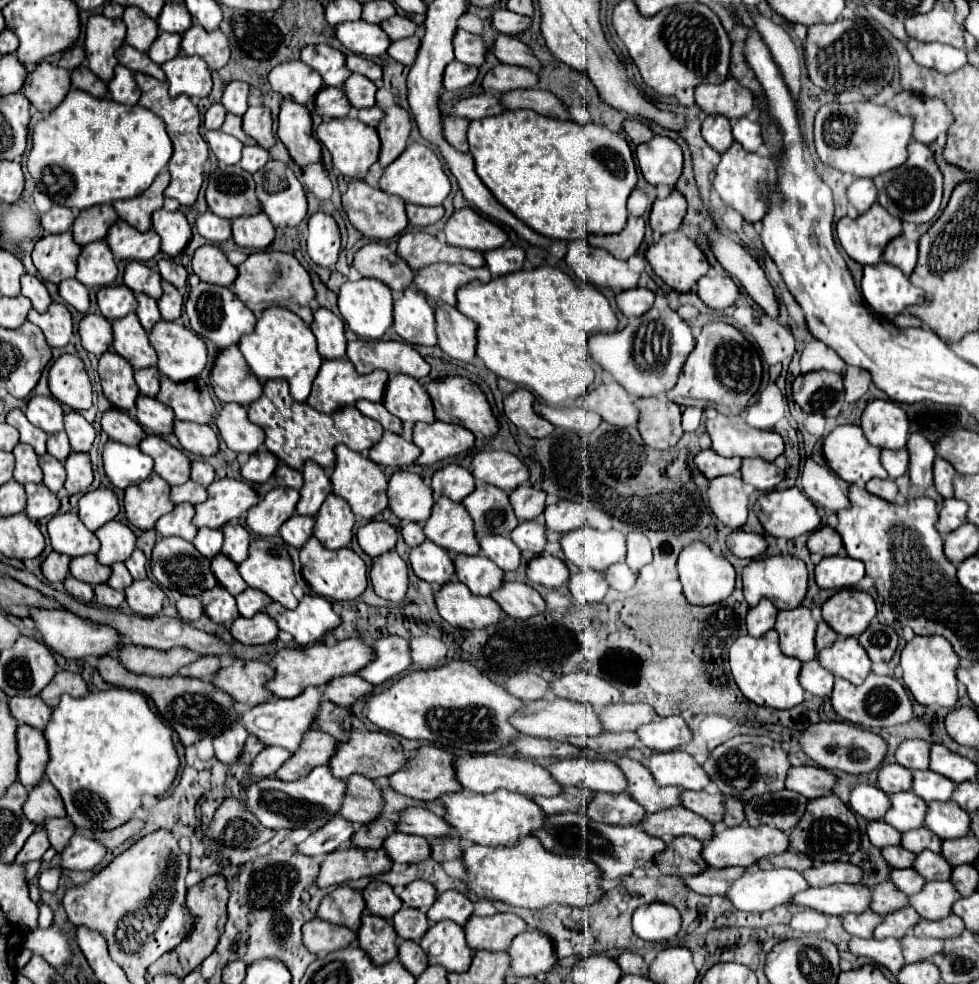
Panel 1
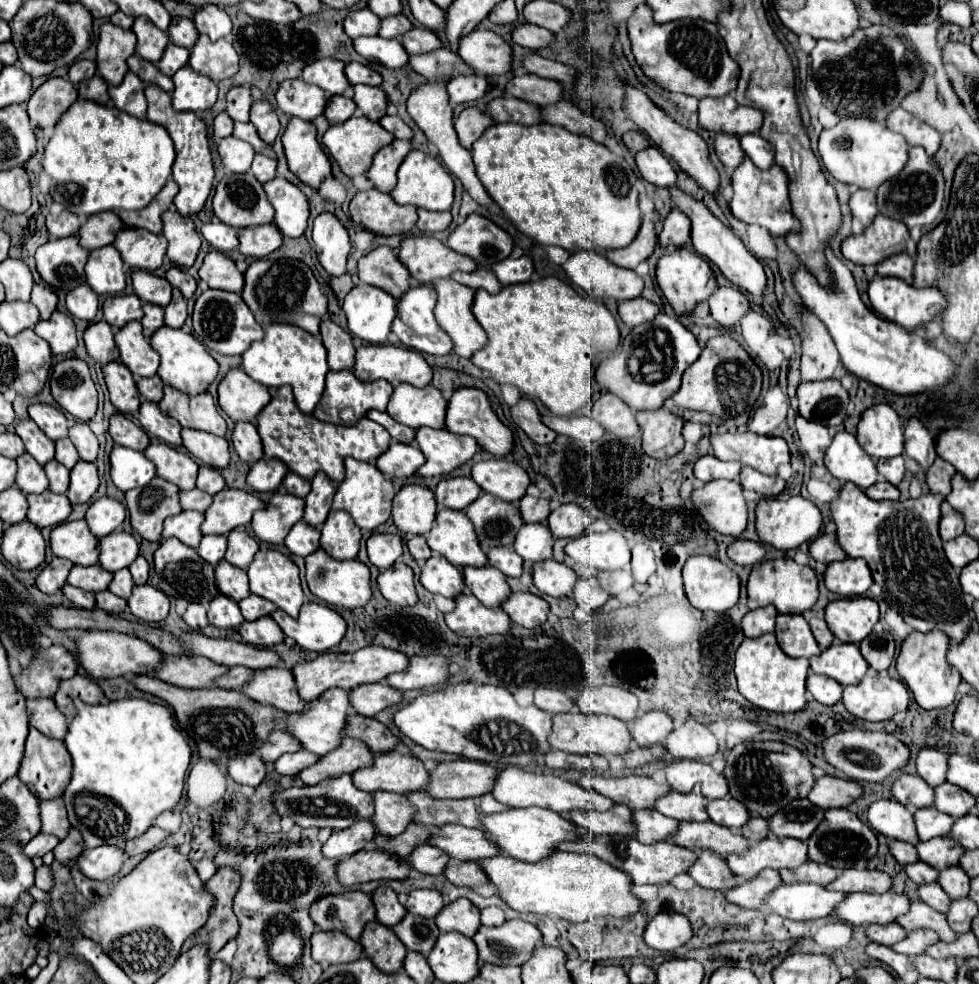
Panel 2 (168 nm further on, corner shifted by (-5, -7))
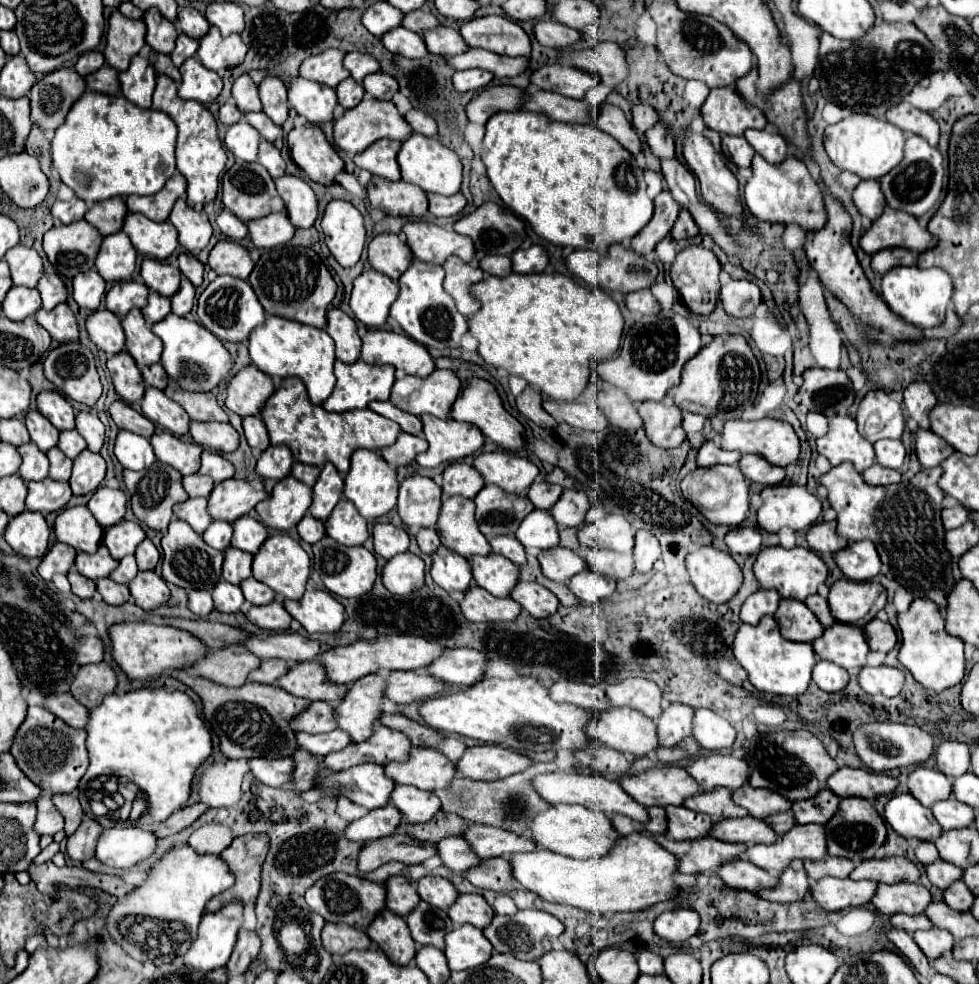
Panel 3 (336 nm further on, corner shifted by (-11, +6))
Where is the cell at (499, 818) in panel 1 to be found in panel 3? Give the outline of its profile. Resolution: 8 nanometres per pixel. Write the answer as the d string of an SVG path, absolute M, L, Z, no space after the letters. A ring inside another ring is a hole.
M551 805L547 811L541 811L535 815L535 819L531 819L529 837L537 843L539 849L575 859L587 859L605 855L619 835L611 827L611 821L605 813L595 813L581 805Z

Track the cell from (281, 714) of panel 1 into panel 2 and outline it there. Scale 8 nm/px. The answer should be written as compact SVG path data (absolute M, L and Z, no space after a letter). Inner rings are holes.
M331 688L321 698L313 700L311 706L305 712L301 712L301 714L289 714L287 722L281 724L281 728L285 728L287 732L291 732L295 738L299 738L299 742L303 744L305 750L311 750L311 752L315 752L319 756L325 756L327 752L331 752L333 748L337 748L341 744L343 730L347 726L349 708L351 708L349 690Z

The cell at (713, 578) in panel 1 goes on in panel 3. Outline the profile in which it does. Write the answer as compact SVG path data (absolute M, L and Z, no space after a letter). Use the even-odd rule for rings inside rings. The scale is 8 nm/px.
M699 547L687 555L687 571L691 583L711 603L725 603L737 595L743 573L737 561L715 547Z

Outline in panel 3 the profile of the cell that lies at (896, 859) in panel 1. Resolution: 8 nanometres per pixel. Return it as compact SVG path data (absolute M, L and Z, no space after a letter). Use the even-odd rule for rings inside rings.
M937 859L935 863L925 865L925 873L927 873L929 881L933 885L937 885L939 889L945 889L947 885L951 885L957 879L961 879L961 875L963 875L963 871L959 867L955 867L949 861L943 861L943 859Z

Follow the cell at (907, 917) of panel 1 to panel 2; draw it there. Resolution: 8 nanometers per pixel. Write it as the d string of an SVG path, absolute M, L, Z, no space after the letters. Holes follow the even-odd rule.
M917 930L917 932L909 932L909 936L907 936L905 940L897 942L897 944L891 946L891 948L893 948L895 952L901 952L901 954L905 954L905 956L915 958L915 956L923 954L929 946L933 946L933 944L937 944L937 942L939 942L937 932L933 932L933 930Z

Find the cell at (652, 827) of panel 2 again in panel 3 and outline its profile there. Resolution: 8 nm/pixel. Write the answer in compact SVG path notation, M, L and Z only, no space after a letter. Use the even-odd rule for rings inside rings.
M683 805L665 807L667 813L667 837L671 839L697 839L705 837L713 825L713 819L705 813L695 813Z

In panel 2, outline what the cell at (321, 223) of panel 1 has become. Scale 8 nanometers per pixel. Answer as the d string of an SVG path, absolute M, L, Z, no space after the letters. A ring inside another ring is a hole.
M323 212L313 224L313 242L321 266L331 276L341 276L347 272L347 256L351 250L351 240L347 228L331 212Z

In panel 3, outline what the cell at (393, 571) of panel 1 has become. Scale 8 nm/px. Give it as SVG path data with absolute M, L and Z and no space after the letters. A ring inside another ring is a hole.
M409 551L389 559L381 573L383 585L395 595L409 595L411 591L423 587L425 583L423 577L425 577L423 559Z

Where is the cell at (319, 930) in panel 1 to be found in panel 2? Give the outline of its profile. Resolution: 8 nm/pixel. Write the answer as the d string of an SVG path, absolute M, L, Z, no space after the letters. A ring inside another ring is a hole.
M315 932L311 936L311 950L313 960L327 964L353 962L363 954L361 944L349 940L349 936L345 936L343 932Z

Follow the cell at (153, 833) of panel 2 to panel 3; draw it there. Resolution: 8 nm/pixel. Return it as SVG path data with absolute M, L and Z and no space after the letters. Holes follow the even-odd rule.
M195 803L191 807L183 807L179 811L175 811L173 815L169 815L163 823L155 825L155 835L157 837L167 837L167 835L173 835L185 827L189 827L199 815L203 815L203 811L207 811L207 805L203 807L203 803Z

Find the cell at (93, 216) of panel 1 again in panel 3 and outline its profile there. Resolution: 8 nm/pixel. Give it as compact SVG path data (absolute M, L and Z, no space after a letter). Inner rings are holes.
M111 197L111 199L95 203L87 211L85 221L89 221L105 237L105 235L117 233L121 229L125 215L127 215L127 205L125 205L123 197Z

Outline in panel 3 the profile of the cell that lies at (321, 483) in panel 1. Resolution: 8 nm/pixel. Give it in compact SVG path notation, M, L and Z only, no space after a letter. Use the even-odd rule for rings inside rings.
M327 463L321 469L317 483L313 485L313 503L309 507L309 513L313 517L325 521L329 517L329 513L333 511L333 507L337 505L341 491L343 491L343 477L331 463Z

